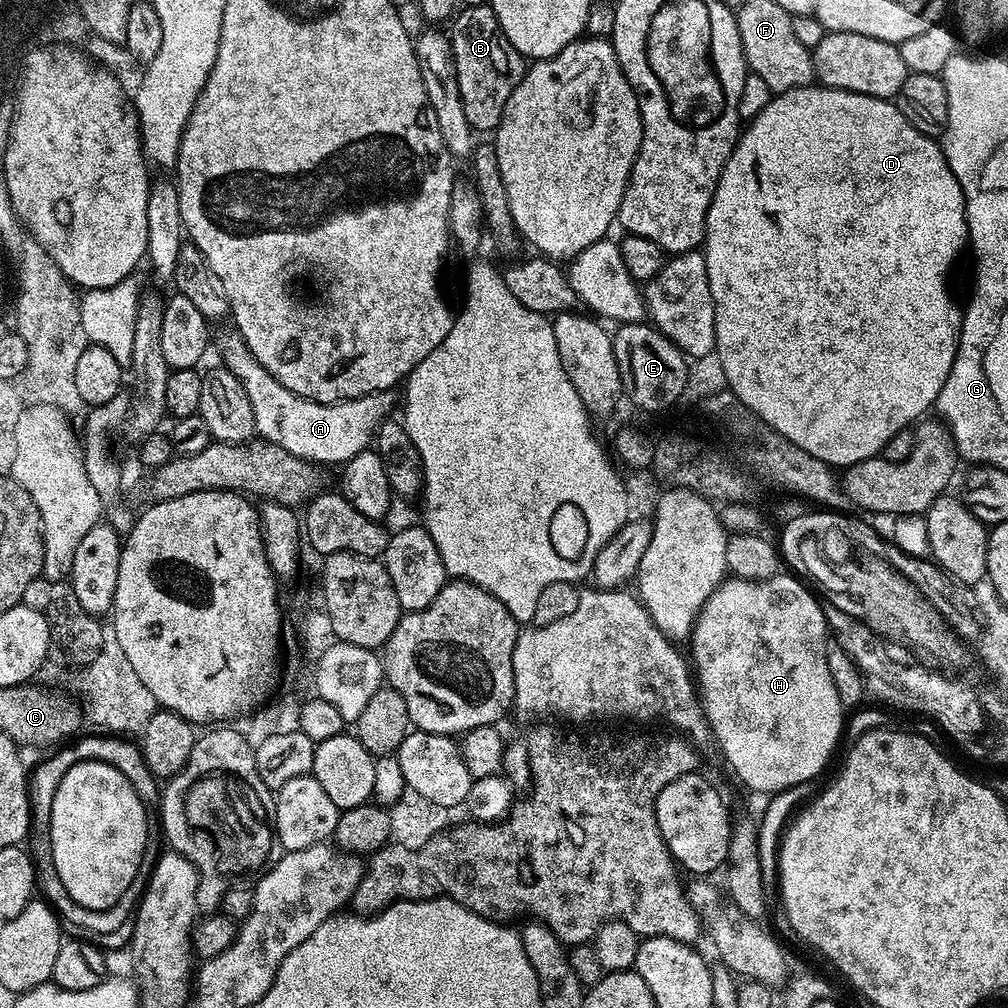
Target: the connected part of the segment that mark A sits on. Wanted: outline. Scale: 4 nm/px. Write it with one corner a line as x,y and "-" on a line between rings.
228,326
228,329
217,340
215,337
214,344
215,347
216,344
220,347
219,363
226,370
230,370
230,374
234,374
234,378
238,378
242,390
246,390
246,398
250,398
250,410
254,410
256,432
274,446
282,446
282,450
290,450
290,454
303,460
310,460
317,466
325,466
324,464
343,466
348,463
350,458
354,458
354,454
365,451
373,443
380,424
393,415
392,407
395,404
397,407
398,396
392,390
371,392
353,400
341,400
339,404
319,404
313,400
295,396
260,365
258,358
254,358
254,354
250,354
250,346
246,346
242,334
234,326

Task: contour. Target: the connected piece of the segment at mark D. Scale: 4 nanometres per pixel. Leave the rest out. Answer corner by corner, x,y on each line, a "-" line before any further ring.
823,86
795,88
789,92
773,95
771,102
741,131
740,138
736,142
736,149
730,154
730,158
718,178
714,198
710,202
710,210
706,214
702,251
706,262
706,278
710,282
710,294
714,298
714,306
716,307
714,310
714,330
716,331
714,353
721,362
727,387
751,412
758,414
758,418
762,418
762,422
770,425
775,432
782,434
790,442
794,442
794,446
802,446
802,450
814,454
814,458
818,458
830,466
861,464
863,460
873,459
883,449
884,444
890,442
890,438
894,438
894,434
903,432
909,426
915,425
927,413
924,411
935,405
942,386
946,386
946,378
954,366
962,323
961,305
956,305
952,301
951,294
948,293
948,271
951,270
956,255
963,248
965,251
968,243
968,218
964,215
964,191
958,178
954,178
954,174
946,162
943,147
933,137
914,130
914,126
910,126
910,122
906,122
906,118
897,110
892,100
879,100
866,94

